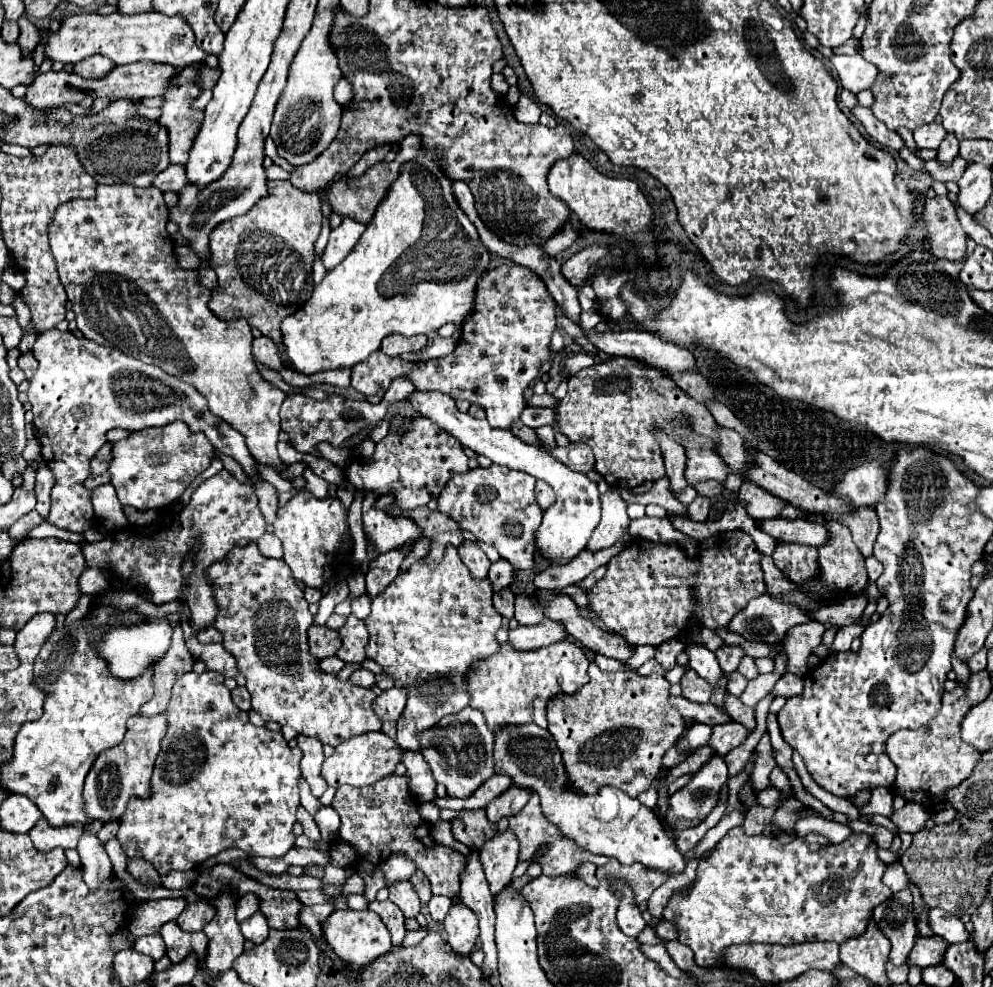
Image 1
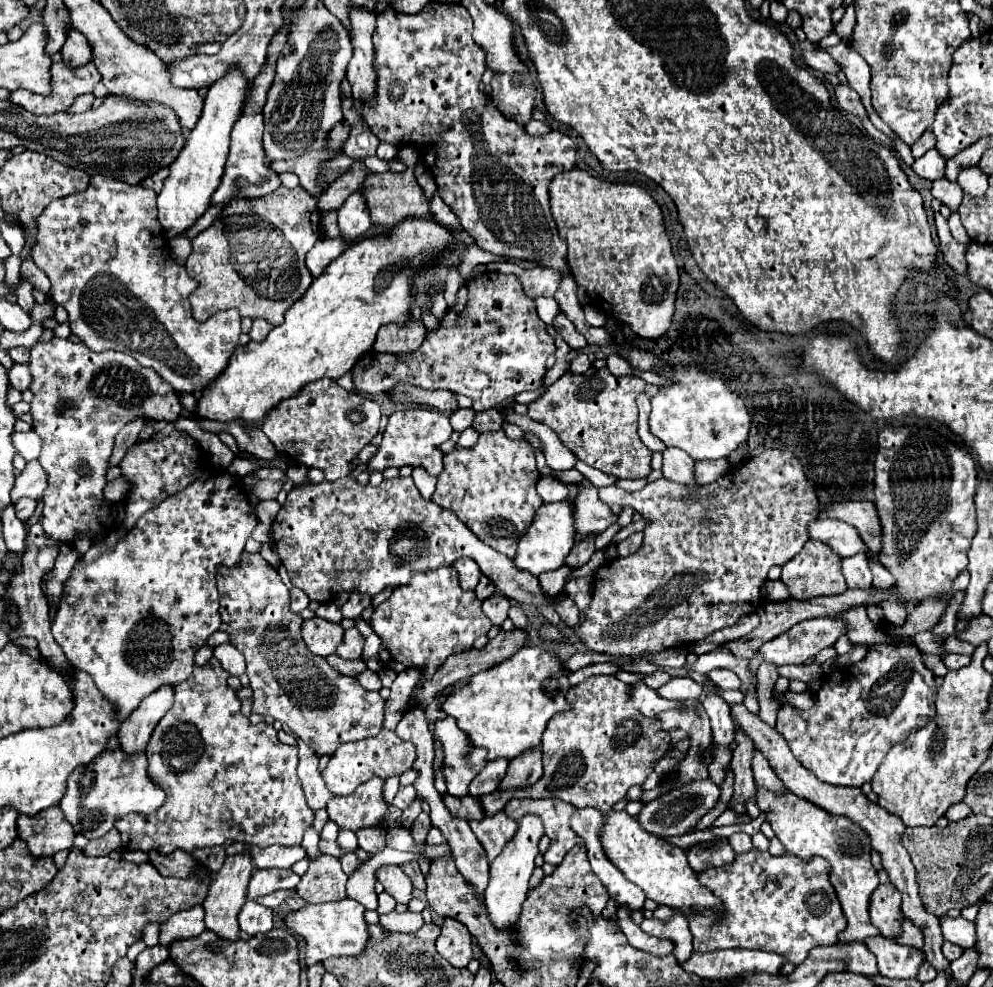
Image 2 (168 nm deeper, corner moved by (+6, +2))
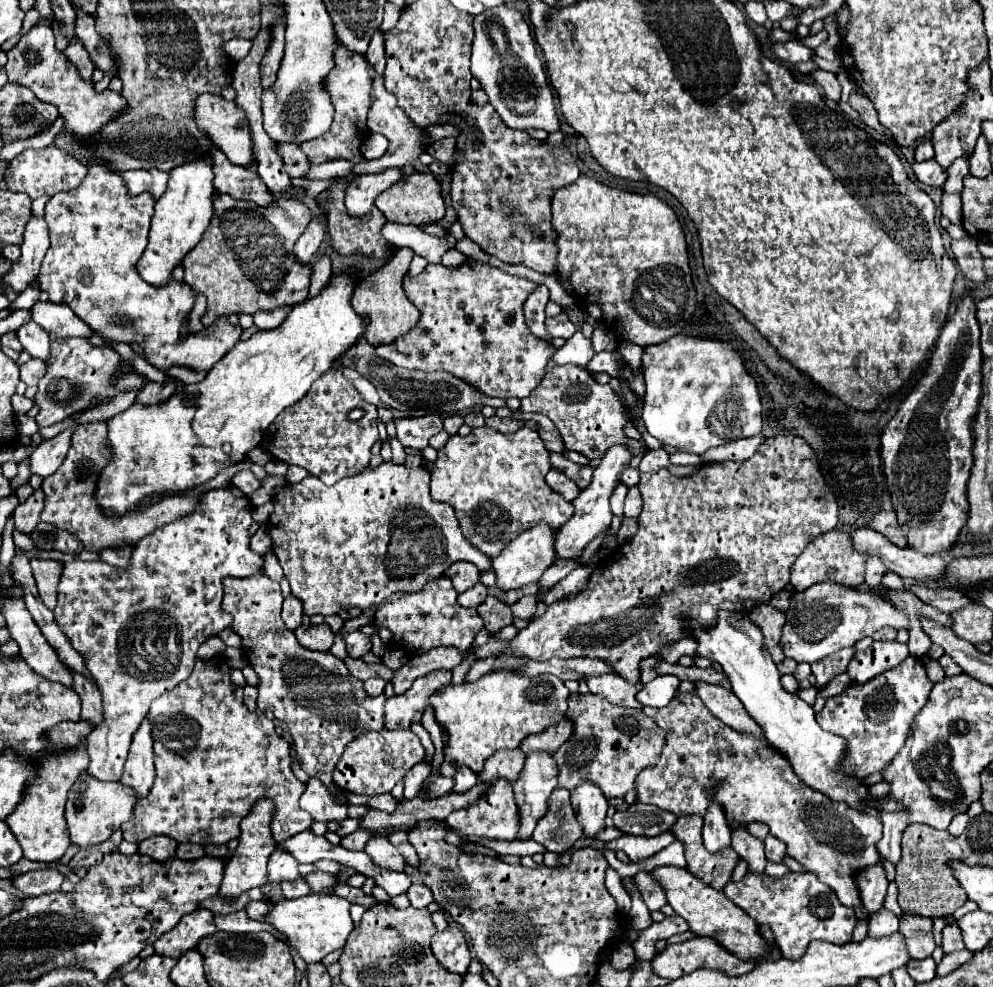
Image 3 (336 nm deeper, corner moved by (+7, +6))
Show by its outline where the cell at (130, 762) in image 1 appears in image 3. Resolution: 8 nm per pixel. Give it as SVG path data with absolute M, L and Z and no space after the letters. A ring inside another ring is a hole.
M82 773L74 783L66 803L66 823L68 823L70 843L78 845L80 849L90 849L92 845L106 841L124 821L132 819L132 809L136 803L138 799L134 799L130 787L124 787L122 783L116 781L102 783L98 779L92 779L88 773Z

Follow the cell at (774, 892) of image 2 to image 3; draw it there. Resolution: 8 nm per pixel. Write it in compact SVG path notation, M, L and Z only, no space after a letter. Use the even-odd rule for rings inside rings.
M746 873L746 877L740 883L730 881L724 887L724 893L740 907L744 909L758 925L768 923L772 927L776 945L786 959L798 959L798 955L804 955L810 941L820 939L834 945L842 945L846 941L852 941L852 931L856 925L854 909L844 907L834 891L818 881L816 875L810 873L790 873L782 879L774 879L770 875L756 875Z

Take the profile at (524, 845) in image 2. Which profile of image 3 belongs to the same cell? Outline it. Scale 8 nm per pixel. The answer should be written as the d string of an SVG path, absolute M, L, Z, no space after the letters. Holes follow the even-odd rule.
M530 751L520 777L514 781L516 805L520 809L520 831L518 839L532 837L536 823L548 811L548 797L558 785L558 765L552 753Z

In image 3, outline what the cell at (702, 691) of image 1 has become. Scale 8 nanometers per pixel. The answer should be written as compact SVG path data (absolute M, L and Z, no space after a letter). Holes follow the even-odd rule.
M658 675L654 681L646 683L642 687L642 691L638 691L638 701L642 705L650 705L650 707L666 707L666 703L670 703L670 699L674 697L676 689L678 689L680 681L674 675Z

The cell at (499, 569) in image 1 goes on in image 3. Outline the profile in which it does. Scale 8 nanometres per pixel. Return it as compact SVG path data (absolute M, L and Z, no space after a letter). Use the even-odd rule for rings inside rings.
M476 583L470 591L464 591L458 595L458 603L462 607L478 607L486 599L486 587L482 583Z

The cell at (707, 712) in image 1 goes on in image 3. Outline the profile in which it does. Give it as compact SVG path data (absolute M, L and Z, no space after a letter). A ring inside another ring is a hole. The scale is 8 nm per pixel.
M610 673L610 675L586 675L582 677L590 689L590 693L602 695L606 701L620 705L620 707L632 707L640 709L642 705L636 699L636 693L642 689L642 683L630 685L622 677Z

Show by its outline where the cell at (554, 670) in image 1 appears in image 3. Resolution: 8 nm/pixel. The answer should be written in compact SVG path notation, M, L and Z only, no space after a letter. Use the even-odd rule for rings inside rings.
M496 671L472 683L440 687L440 691L430 697L434 717L448 733L440 775L454 777L462 765L474 773L482 773L484 761L498 749L516 749L528 735L538 735L558 723L558 719L566 715L570 691L562 681L558 681L558 689L548 683L550 689L546 689L546 693L538 693L538 685L542 685L540 679L522 677L514 671Z

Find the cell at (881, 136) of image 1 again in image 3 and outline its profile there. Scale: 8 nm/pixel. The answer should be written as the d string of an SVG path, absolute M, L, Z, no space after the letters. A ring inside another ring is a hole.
M816 69L816 71L810 73L810 77L816 81L816 85L822 89L822 93L828 99L832 99L832 101L838 101L840 99L840 83L838 83L838 79L836 79L834 73Z

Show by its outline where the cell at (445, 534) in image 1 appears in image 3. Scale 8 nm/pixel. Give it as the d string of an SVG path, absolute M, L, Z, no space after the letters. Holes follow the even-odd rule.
M382 461L378 467L366 467L362 473L346 477L332 487L310 475L296 485L286 483L272 497L274 513L268 519L272 551L284 569L292 595L302 601L304 615L326 617L352 607L364 611L386 603L392 593L418 593L430 579L444 575L456 561L474 563L482 571L490 567L490 559L464 539L454 509L446 503L436 503L428 493L428 485L428 469L408 469Z

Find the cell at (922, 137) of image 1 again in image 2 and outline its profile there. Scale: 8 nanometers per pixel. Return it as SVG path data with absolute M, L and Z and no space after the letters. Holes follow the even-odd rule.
M927 129L913 145L911 145L911 151L913 151L913 157L917 159L917 157L921 157L921 155L925 155L929 149L933 149L935 147L935 135L933 135L933 131L931 129Z

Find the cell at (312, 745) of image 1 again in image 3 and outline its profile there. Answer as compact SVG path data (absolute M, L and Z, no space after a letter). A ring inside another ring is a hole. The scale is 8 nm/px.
M310 777L310 781L306 783L306 791L300 797L300 807L308 811L314 821L330 823L346 819L346 805L338 805L328 793L326 785L316 777Z

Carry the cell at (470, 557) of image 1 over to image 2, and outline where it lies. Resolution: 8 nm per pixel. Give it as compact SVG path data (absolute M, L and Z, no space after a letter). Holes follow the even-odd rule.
M459 559L453 563L453 567L459 573L459 583L463 589L475 589L481 577L481 571L473 559Z

